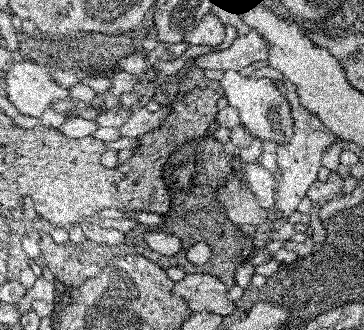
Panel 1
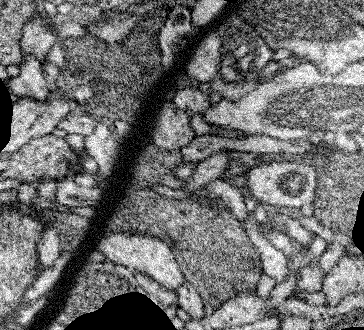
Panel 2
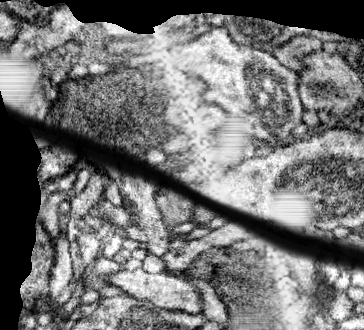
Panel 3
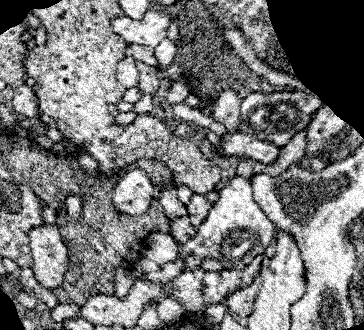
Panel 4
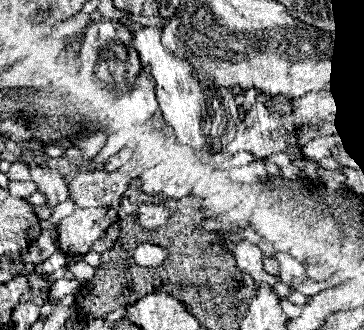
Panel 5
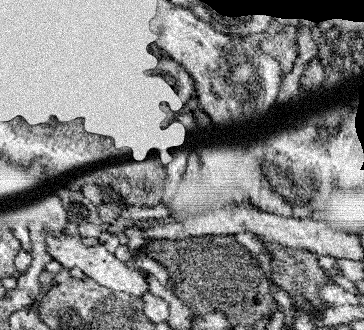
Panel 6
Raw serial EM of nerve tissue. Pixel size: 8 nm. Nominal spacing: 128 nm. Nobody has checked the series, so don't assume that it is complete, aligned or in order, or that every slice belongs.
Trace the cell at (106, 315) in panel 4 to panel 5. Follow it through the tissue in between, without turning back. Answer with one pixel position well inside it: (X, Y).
(266, 326)

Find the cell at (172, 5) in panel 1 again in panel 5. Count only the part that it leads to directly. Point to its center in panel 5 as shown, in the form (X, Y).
(110, 59)

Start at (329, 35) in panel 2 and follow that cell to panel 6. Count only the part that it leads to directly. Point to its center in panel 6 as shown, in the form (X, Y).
(314, 77)

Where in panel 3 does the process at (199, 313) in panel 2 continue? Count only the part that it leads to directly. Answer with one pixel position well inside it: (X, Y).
(214, 308)

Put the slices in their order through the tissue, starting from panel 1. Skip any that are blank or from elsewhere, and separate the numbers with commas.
1, 4, 5, 2, 3, 6

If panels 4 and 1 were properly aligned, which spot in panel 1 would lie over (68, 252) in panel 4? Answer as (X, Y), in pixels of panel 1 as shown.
(195, 274)

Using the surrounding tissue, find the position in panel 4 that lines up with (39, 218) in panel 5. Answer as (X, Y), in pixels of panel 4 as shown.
(99, 88)

